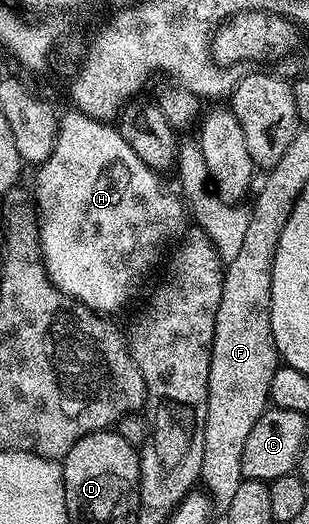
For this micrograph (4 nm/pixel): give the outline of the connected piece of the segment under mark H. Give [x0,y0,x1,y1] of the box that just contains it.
[34,109,190,313]

